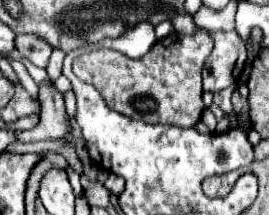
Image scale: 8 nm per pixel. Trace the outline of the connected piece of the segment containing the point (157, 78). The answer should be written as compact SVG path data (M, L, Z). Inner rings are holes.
M198 31L198 33L194 33L194 35L182 35L182 33L172 33L172 35L168 35L168 37L164 37L164 39L160 39L160 41L156 41L154 45L152 45L152 51L148 51L142 59L130 59L130 57L126 57L126 55L122 55L122 53L118 53L118 51L110 51L110 49L96 49L96 51L90 51L90 53L84 53L84 55L80 55L73 62L73 68L75 68L76 76L82 81L86 81L86 83L92 83L100 93L102 93L102 97L104 97L104 101L106 101L106 105L110 107L110 109L114 109L114 111L118 111L118 113L122 113L122 115L126 115L126 117L132 117L132 119L142 119L144 123L168 123L168 125L180 125L180 127L194 127L198 121L200 121L200 115L202 115L202 109L204 109L204 103L202 103L202 67L204 67L204 61L206 61L206 57L212 53L212 47L214 47L214 39L212 39L212 35L208 33L208 31Z

